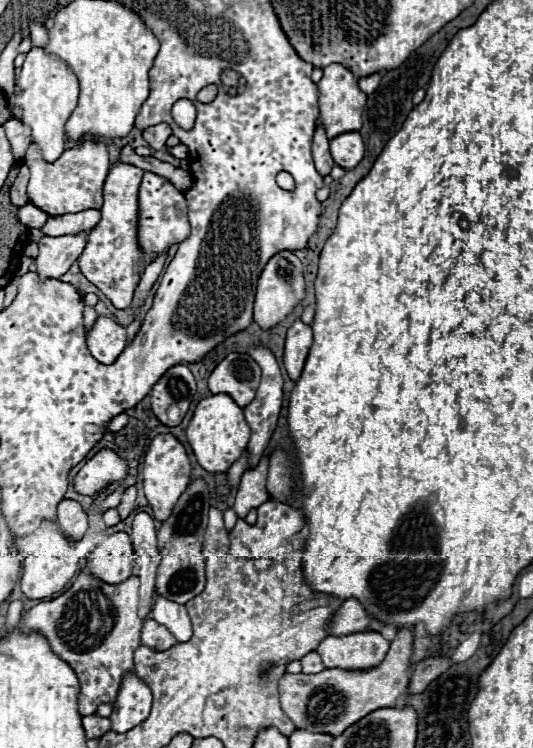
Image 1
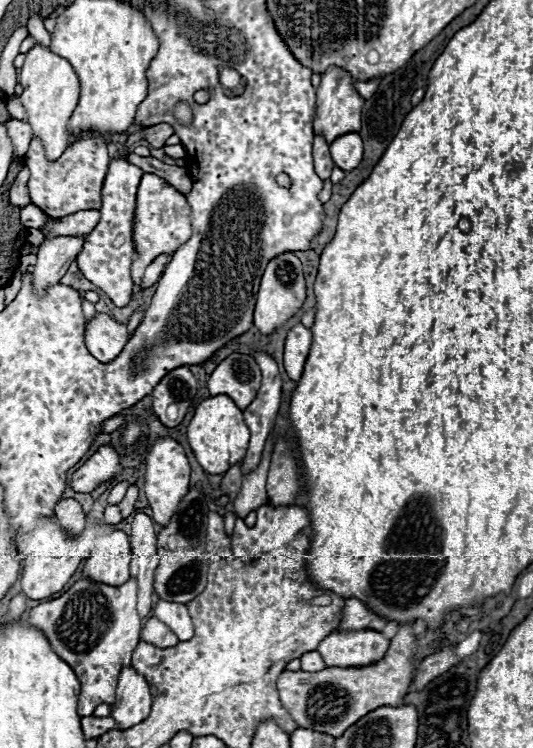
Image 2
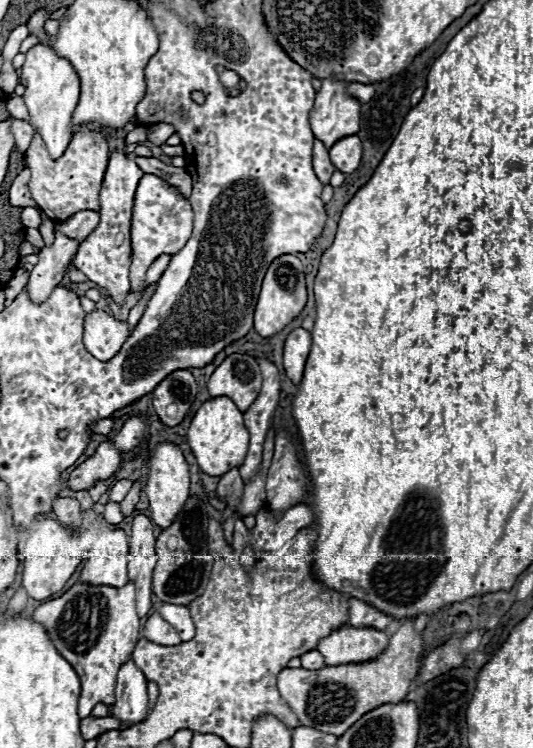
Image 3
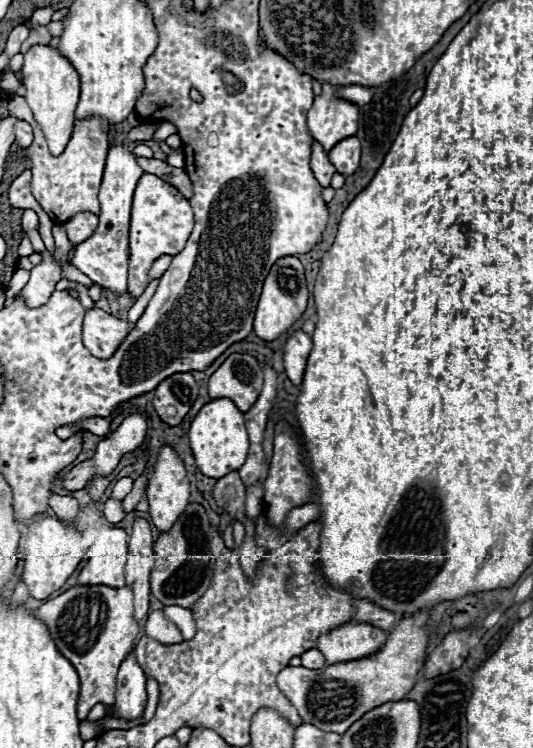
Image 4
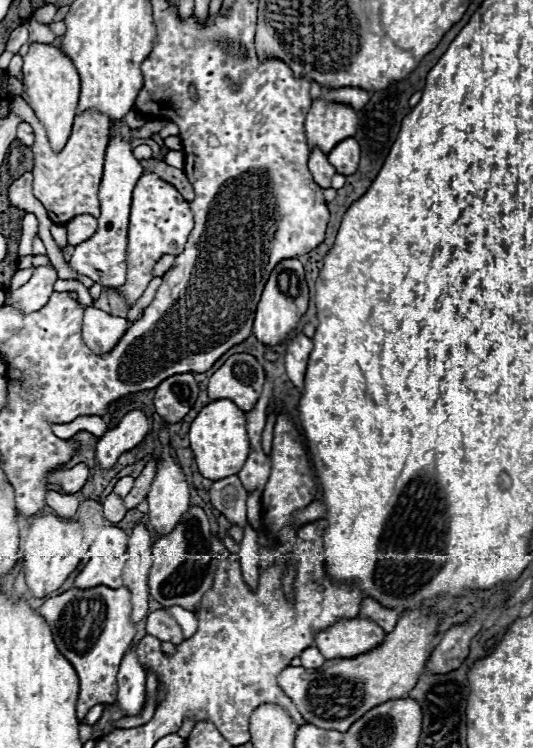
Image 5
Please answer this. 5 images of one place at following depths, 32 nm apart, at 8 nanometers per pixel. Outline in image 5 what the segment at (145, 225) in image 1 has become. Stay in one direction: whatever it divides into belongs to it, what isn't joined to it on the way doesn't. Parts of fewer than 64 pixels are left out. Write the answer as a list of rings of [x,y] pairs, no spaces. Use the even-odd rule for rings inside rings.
[[[144,174],[138,180],[134,194],[132,194],[132,214],[130,214],[130,232],[128,232],[128,276],[126,276],[126,284],[120,288],[118,294],[124,296],[130,304],[134,304],[146,290],[148,282],[152,280],[152,268],[160,260],[160,256],[180,254],[192,228],[194,228],[192,210],[190,210],[190,204],[182,198],[182,194],[172,184],[160,180],[156,174]]]

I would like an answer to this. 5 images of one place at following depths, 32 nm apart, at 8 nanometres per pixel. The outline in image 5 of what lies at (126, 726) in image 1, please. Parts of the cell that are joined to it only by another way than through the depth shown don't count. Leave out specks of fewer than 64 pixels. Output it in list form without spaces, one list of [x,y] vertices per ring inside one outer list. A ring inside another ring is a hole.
[[[134,646],[124,654],[118,672],[116,704],[124,716],[138,716],[146,702],[146,672],[138,664]]]

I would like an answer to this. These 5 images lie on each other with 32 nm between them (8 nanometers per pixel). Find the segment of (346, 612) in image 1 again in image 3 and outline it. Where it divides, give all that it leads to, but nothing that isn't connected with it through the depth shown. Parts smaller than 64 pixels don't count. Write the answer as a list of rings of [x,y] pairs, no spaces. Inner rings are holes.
[[[350,598],[348,620],[342,626],[354,626],[354,628],[370,626],[370,628],[376,628],[376,630],[384,630],[392,620],[394,618],[382,616],[382,612],[378,612],[376,608],[370,608],[366,602],[362,602],[358,598]]]

